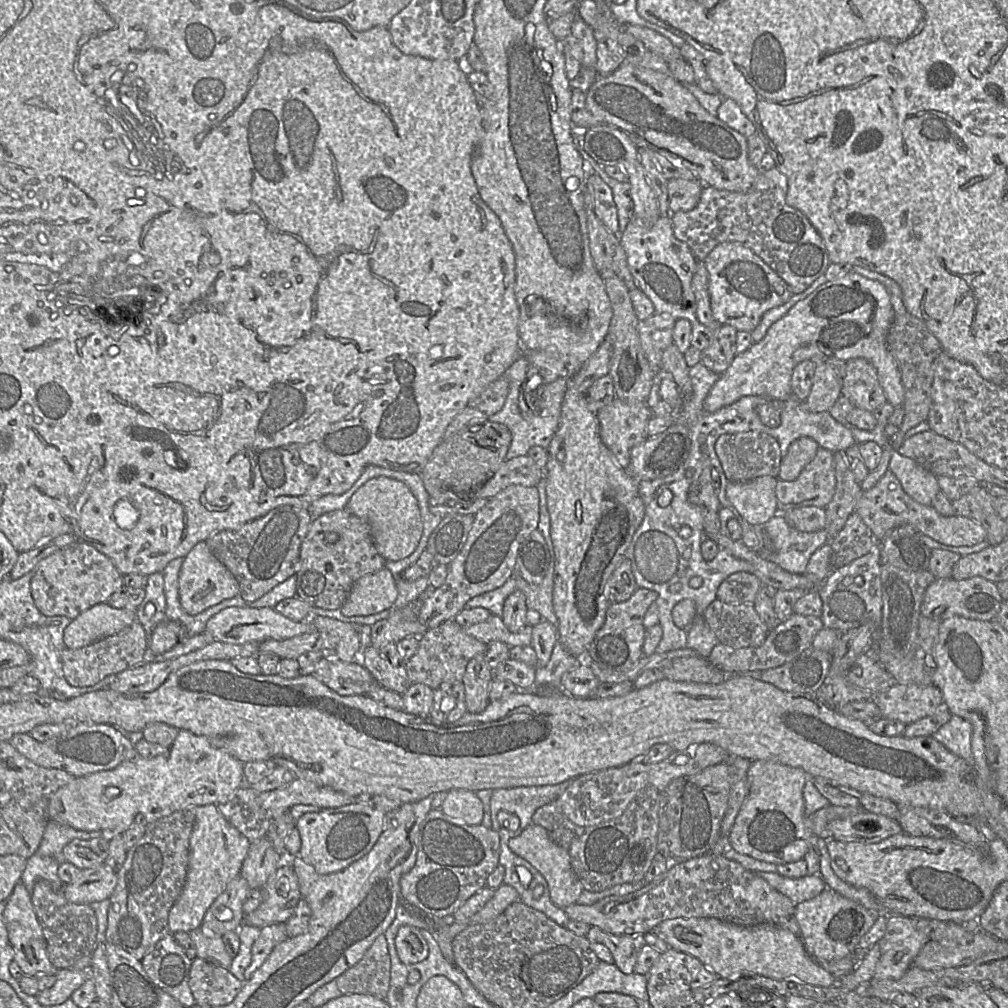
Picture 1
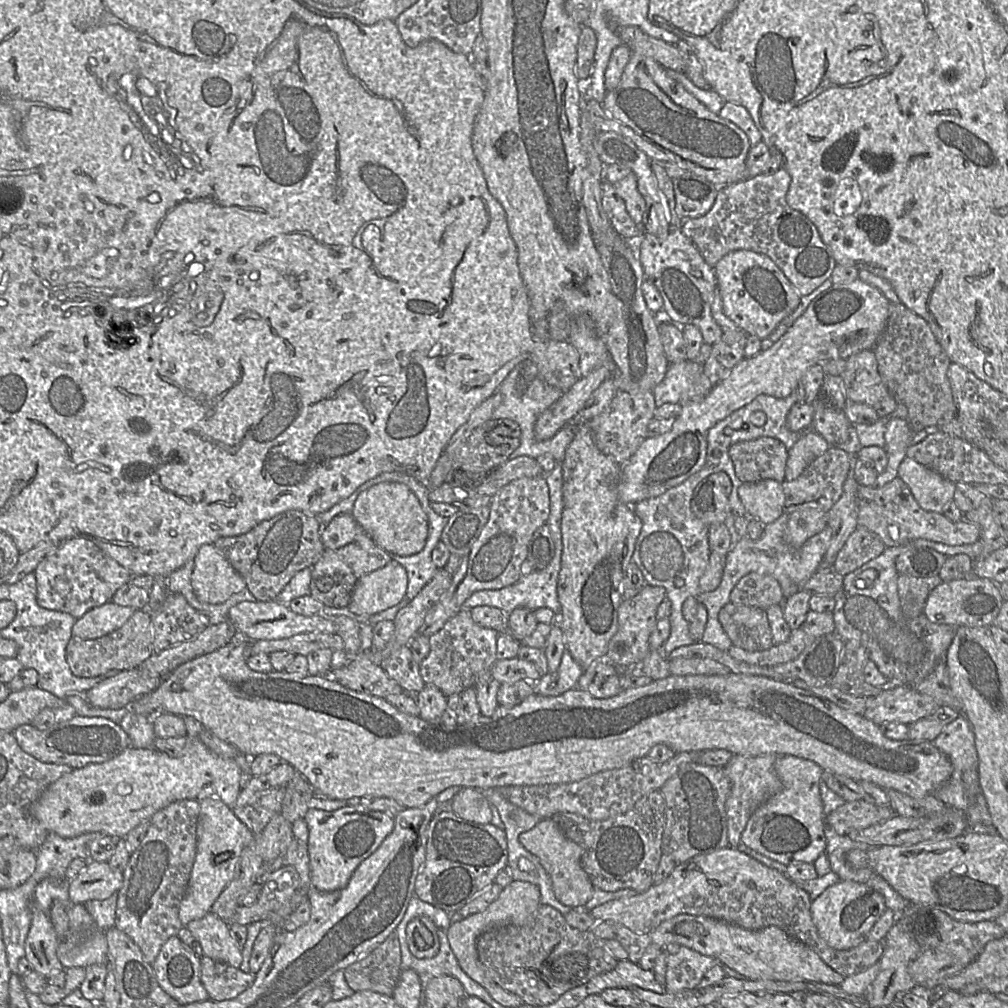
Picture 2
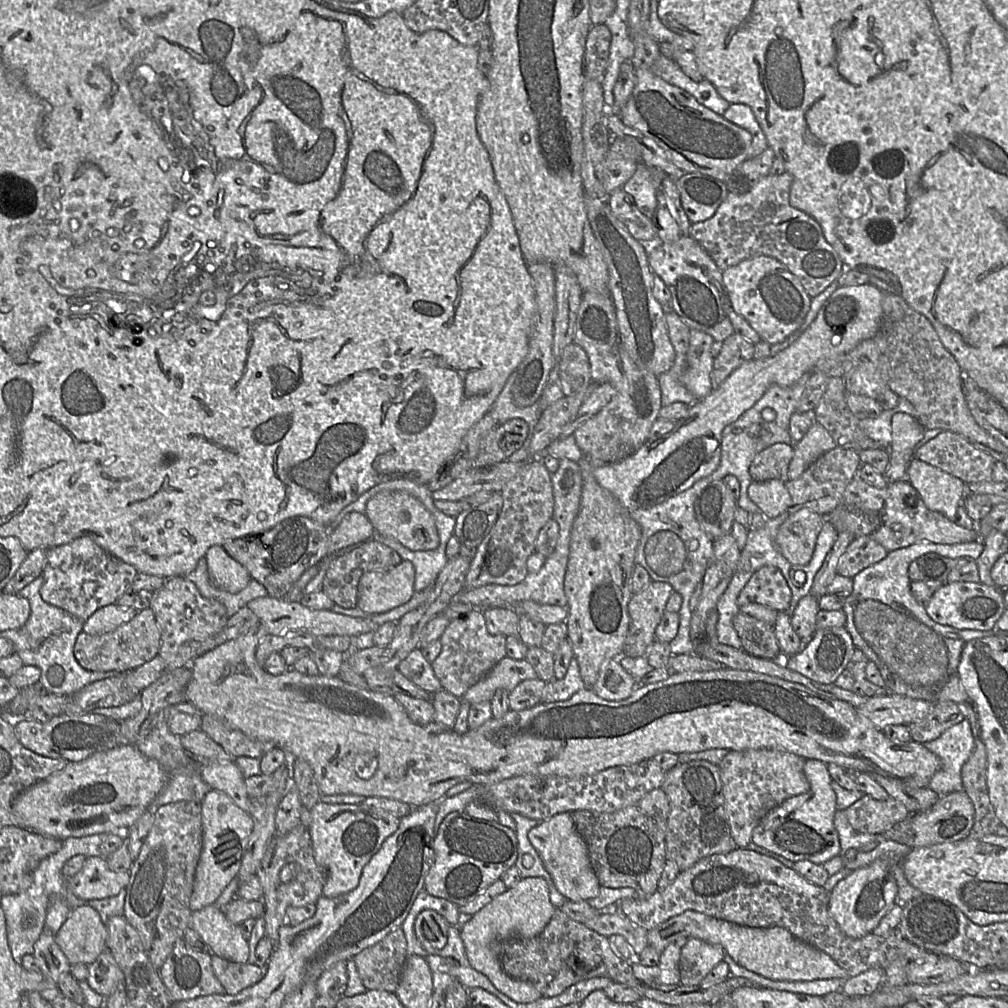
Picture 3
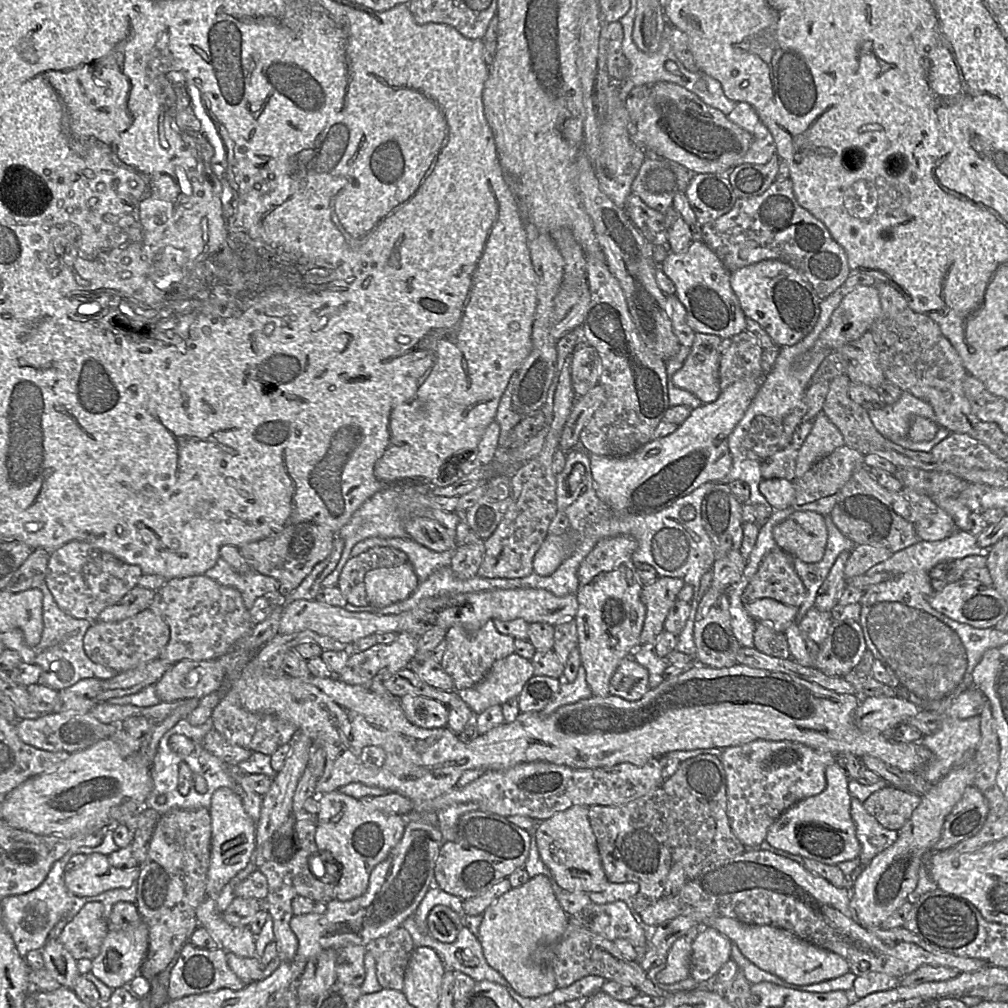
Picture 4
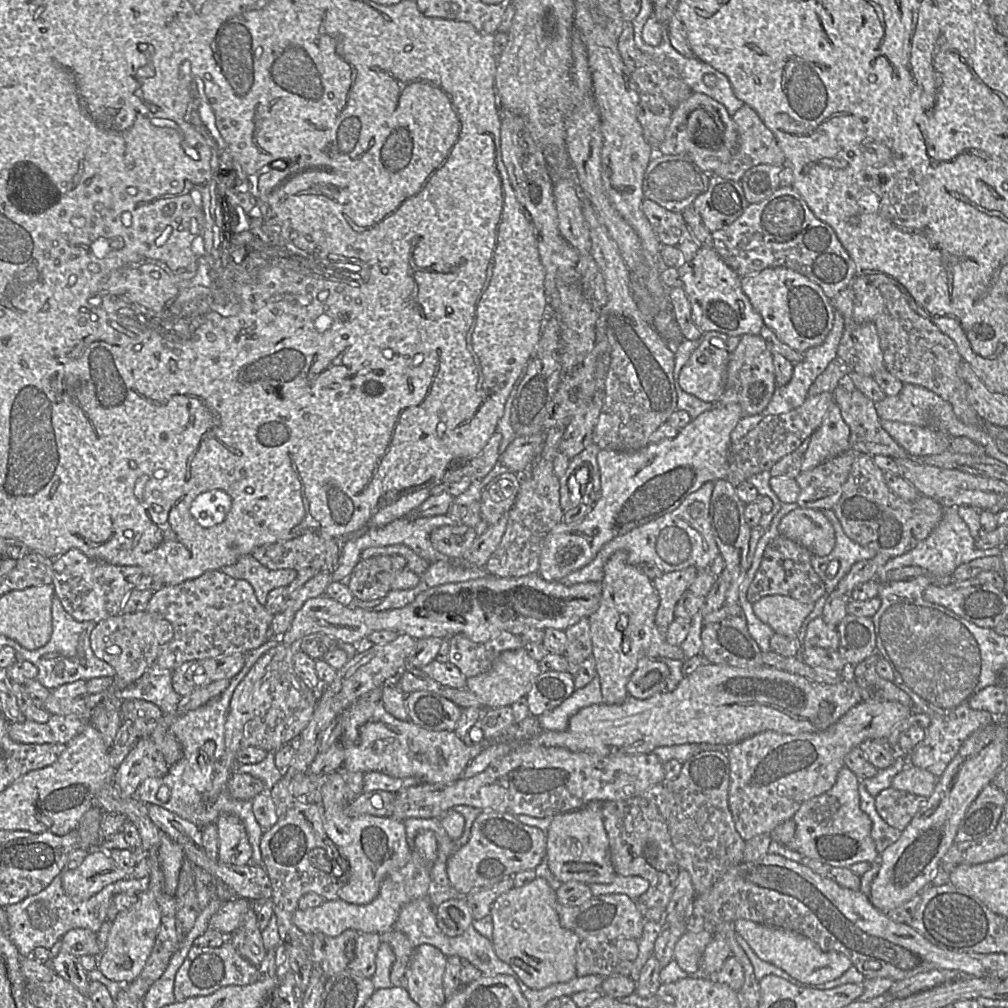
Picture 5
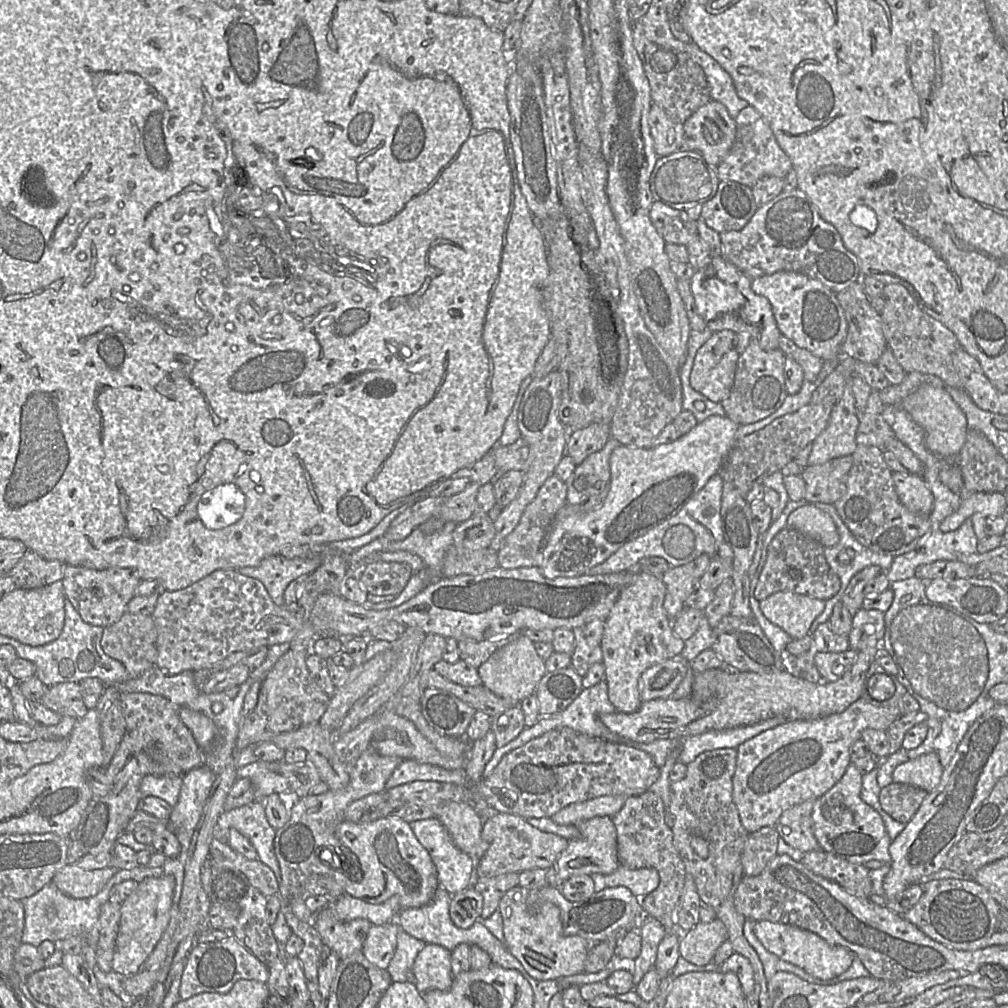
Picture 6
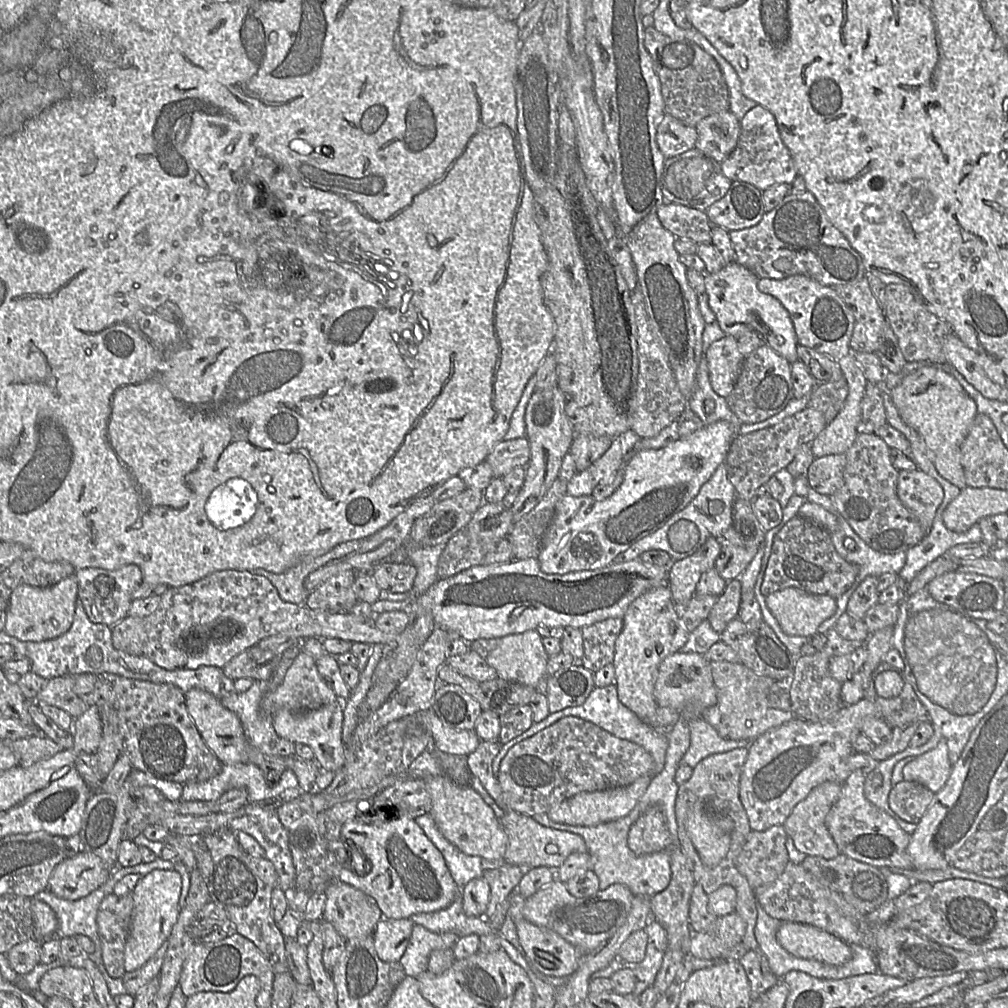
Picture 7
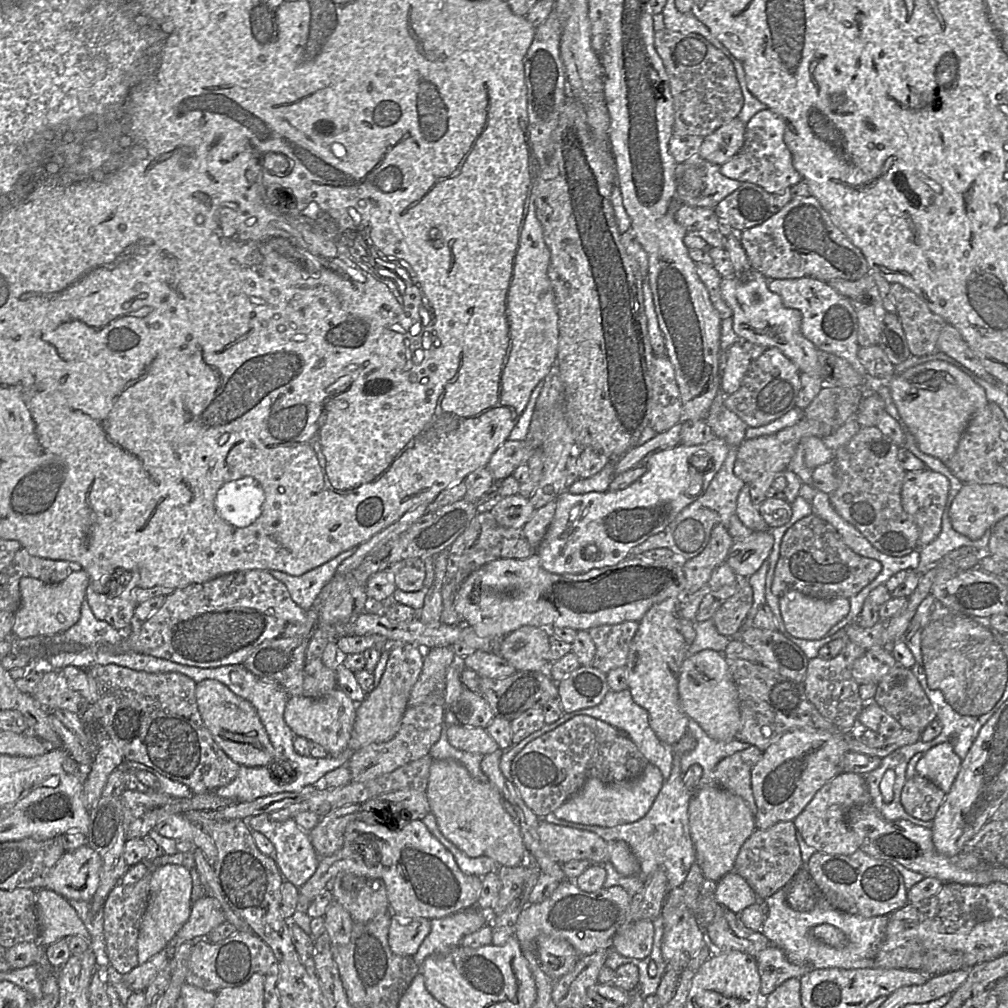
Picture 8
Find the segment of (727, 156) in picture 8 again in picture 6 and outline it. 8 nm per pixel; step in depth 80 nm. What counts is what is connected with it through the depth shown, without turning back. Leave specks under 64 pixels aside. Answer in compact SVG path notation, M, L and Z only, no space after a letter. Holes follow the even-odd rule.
M710 100L697 109L684 123L680 151L700 153L705 161L718 166L728 155L736 139L736 123L726 107Z

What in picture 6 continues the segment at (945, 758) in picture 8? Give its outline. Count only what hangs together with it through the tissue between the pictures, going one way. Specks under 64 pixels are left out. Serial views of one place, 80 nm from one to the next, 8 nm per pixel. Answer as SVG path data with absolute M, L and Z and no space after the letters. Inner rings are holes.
M935 752L909 759L893 772L893 782L909 784L932 792L939 784L944 767Z

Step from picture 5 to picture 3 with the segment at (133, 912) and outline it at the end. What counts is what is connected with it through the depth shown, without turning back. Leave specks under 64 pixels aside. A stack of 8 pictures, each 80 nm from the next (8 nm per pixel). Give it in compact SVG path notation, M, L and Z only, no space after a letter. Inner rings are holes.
M106 948L90 965L88 965L87 984L92 990L105 997L110 996L118 984L123 982L124 974Z

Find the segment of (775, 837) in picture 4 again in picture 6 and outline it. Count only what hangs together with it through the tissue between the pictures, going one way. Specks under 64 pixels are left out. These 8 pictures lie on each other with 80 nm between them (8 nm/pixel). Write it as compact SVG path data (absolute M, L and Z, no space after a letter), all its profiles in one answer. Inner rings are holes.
M850 764L842 778L825 794L815 800L812 811L813 833L820 846L820 850L830 853L837 858L854 864L864 864L870 860L890 863L889 846L892 840L885 829L884 822L879 813L861 798L862 778L863 774L856 766Z

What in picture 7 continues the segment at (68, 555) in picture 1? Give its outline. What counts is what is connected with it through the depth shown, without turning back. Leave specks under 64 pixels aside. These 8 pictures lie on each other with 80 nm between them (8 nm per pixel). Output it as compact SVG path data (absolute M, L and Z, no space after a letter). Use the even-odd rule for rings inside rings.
M126 565L115 570L76 569L74 576L78 583L78 600L83 604L89 620L110 628L129 615L133 594L143 582L143 574L136 565Z

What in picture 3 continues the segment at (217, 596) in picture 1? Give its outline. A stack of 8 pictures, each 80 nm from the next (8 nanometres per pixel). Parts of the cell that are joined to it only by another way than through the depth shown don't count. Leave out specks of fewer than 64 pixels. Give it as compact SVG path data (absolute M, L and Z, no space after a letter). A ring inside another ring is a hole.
M220 545L211 546L206 554L209 579L218 589L235 594L250 582L247 569L233 559Z

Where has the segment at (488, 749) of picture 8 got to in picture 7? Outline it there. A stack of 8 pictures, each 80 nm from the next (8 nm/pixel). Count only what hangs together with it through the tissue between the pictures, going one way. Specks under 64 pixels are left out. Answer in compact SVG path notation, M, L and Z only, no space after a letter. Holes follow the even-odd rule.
M432 710L419 711L416 717L431 735L433 746L444 753L469 755L481 742L474 730L454 730L446 727Z

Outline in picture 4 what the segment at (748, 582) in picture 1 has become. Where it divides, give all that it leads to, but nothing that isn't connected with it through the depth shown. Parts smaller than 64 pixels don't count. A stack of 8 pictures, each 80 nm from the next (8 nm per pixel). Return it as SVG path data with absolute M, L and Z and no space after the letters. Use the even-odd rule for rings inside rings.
M776 546L765 556L745 588L742 602L771 598L785 605L800 606L807 590L796 570L796 561L802 562Z

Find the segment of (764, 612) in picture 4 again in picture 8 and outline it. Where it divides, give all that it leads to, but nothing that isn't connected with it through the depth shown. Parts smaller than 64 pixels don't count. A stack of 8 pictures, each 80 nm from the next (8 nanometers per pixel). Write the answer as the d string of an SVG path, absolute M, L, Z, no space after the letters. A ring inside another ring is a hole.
M790 591L779 597L780 612L787 631L796 638L819 640L827 636L828 631L850 611L850 601L845 598L821 599Z

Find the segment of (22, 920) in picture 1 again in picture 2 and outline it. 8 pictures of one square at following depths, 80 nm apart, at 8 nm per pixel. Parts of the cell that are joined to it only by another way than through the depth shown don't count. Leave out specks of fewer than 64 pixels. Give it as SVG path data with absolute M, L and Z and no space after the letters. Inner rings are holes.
M35 897L33 902L31 903L31 912L31 926L25 942L24 957L32 965L32 970L49 978L52 975L58 974L59 972L65 970L57 956L57 947L59 945L59 939L47 913L43 912L36 905Z

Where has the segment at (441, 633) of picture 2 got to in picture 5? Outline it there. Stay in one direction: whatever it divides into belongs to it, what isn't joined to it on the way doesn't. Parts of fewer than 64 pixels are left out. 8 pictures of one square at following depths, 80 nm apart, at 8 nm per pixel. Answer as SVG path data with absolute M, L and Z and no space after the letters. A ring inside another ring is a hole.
M503 631L484 643L474 642L460 634L445 640L449 640L450 644L448 662L457 666L468 679L488 671L504 651L522 648L524 644L521 638L508 631Z

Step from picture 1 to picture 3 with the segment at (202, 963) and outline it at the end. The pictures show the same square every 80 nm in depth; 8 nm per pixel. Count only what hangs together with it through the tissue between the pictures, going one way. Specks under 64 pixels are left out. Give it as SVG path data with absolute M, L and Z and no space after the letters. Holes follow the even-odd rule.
M213 955L211 960L215 976L224 988L224 993L236 995L261 981L267 973L267 964L236 963Z

